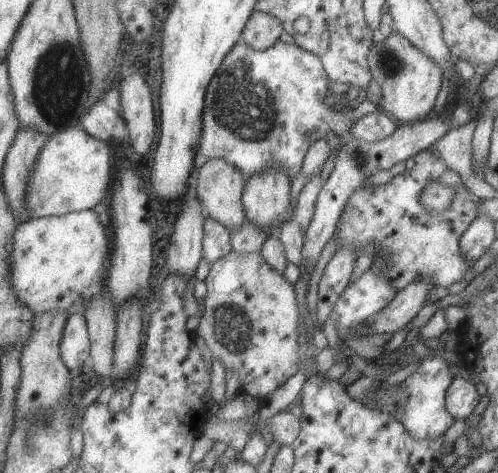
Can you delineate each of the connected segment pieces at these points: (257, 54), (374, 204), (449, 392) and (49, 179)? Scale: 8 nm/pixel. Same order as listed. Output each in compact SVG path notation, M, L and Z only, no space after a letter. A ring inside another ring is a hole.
M239 39L225 54L223 62L219 64L205 88L201 112L201 136L197 142L197 150L193 154L195 168L198 169L207 158L223 158L235 166L245 180L267 168L283 170L287 178L293 180L302 169L305 152L313 142L325 139L327 132L333 132L336 136L344 135L357 118L379 110L378 106L367 100L361 101L357 108L343 114L332 110L323 104L323 98L330 94L327 84L329 81L319 58L299 48L295 43L290 45L277 39L269 48L258 51Z
M425 148L421 151L419 151L416 155L411 156L405 162L405 170L397 175L395 175L391 180L384 184L380 184L378 186L373 187L359 187L355 188L351 194L349 194L347 198L347 202L345 202L345 206L343 206L343 210L341 210L341 214L339 214L339 218L337 218L337 222L335 222L335 232L333 232L333 236L336 236L336 246L335 246L335 252L337 250L341 250L341 248L353 248L355 250L355 258L359 256L359 253L368 245L373 244L373 248L376 250L376 255L372 257L371 264L373 264L373 260L379 256L379 258L383 258L385 260L385 278L387 278L387 282L391 282L391 286L393 286L393 290L395 292L399 292L399 290L403 290L405 286L409 286L411 282L419 282L419 280L429 280L431 282L431 286L442 286L446 287L449 286L449 284L453 284L454 282L459 282L459 280L463 280L465 278L465 274L471 270L471 267L473 264L471 262L467 262L465 258L463 258L463 254L461 254L461 250L459 250L459 246L457 246L459 240L459 236L467 230L467 226L469 226L469 223L477 216L477 204L479 204L479 200L473 196L466 186L461 182L460 175L457 174L457 172L453 170L449 170L431 150L428 148ZM431 178L439 179L441 184L445 184L445 186L451 186L455 192L455 196L453 196L453 200L451 200L451 204L445 208L445 210L441 210L441 212L427 212L421 204L419 204L419 194L421 194L421 188L429 182Z
M463 378L452 379L445 390L445 410L454 419L465 419L477 406L479 394L475 386Z
M69 127L47 137L35 158L25 188L29 218L56 217L93 208L109 194L118 151L107 142L89 136L82 128Z

